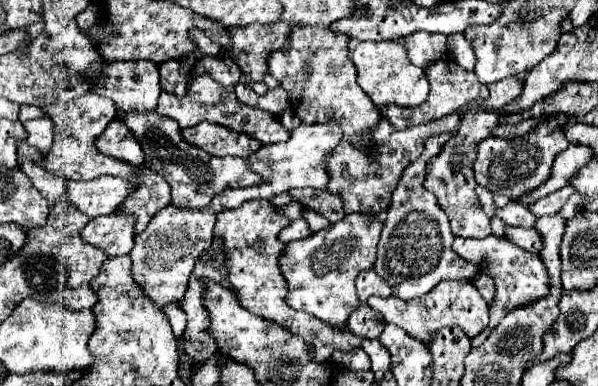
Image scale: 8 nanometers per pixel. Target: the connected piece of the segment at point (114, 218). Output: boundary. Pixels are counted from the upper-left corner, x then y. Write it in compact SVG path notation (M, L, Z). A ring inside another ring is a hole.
M117 213L91 219L81 231L81 239L93 247L99 247L107 257L129 255L133 249L133 219Z

